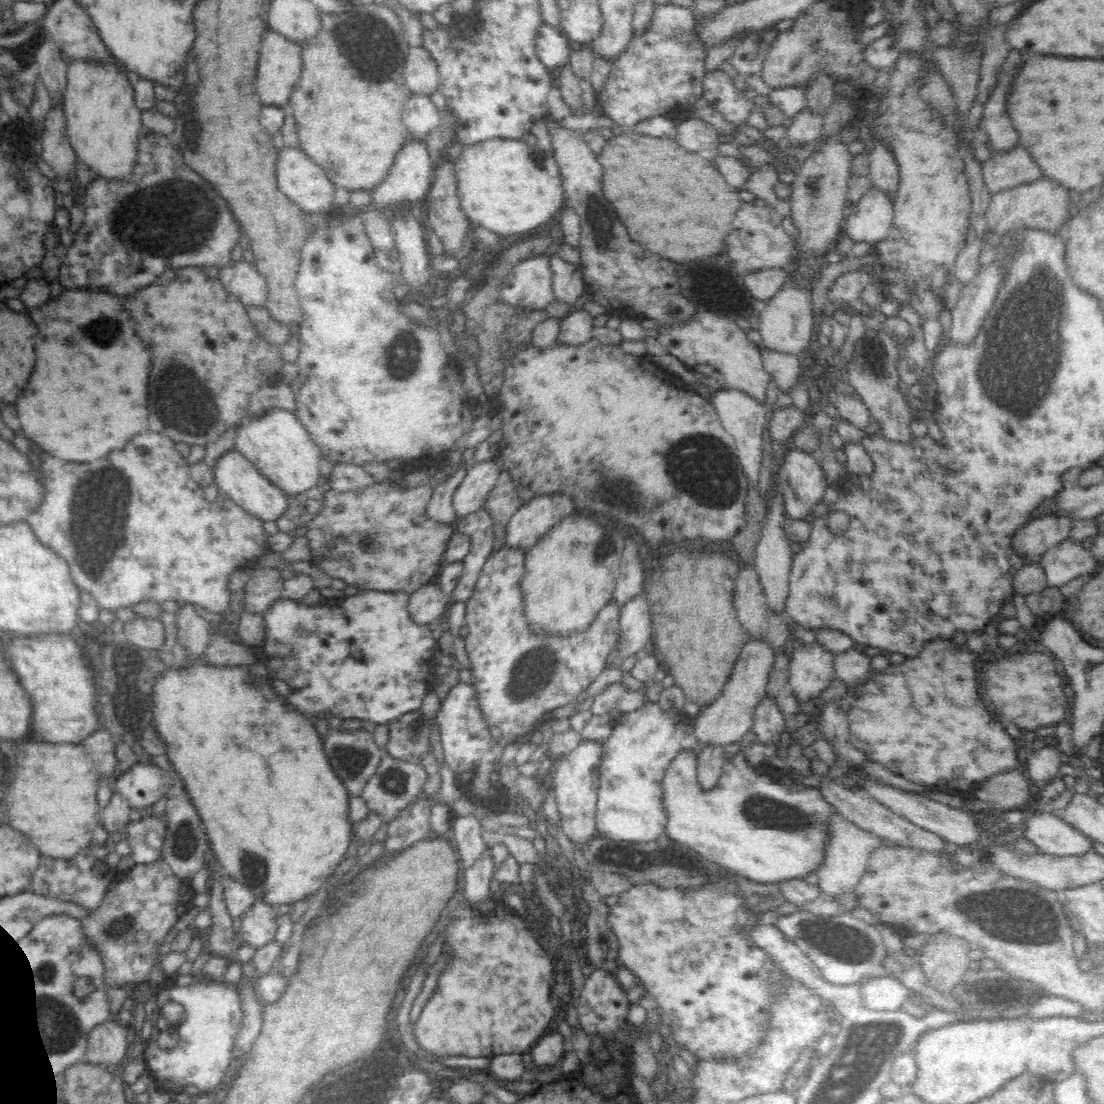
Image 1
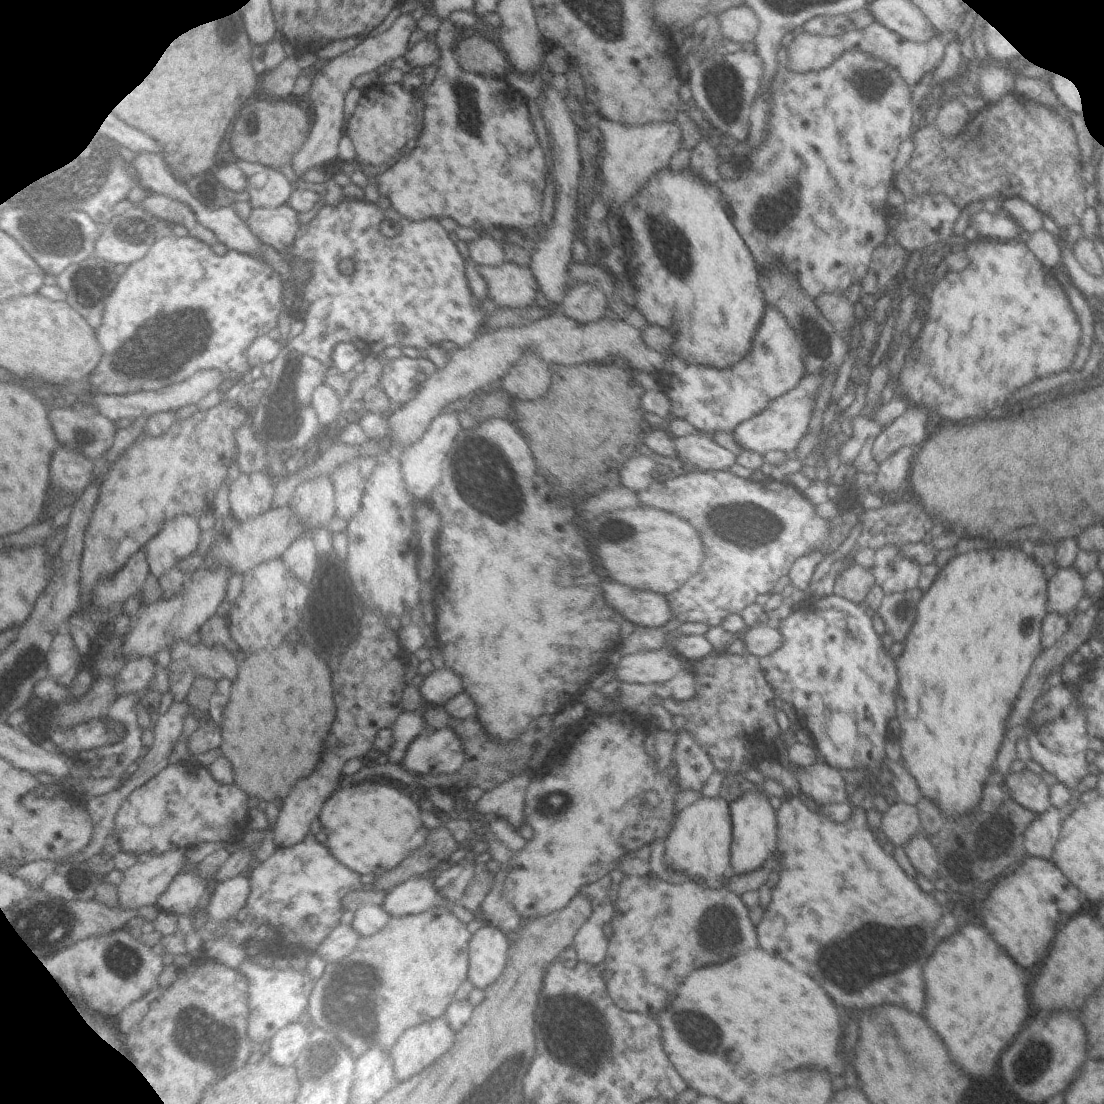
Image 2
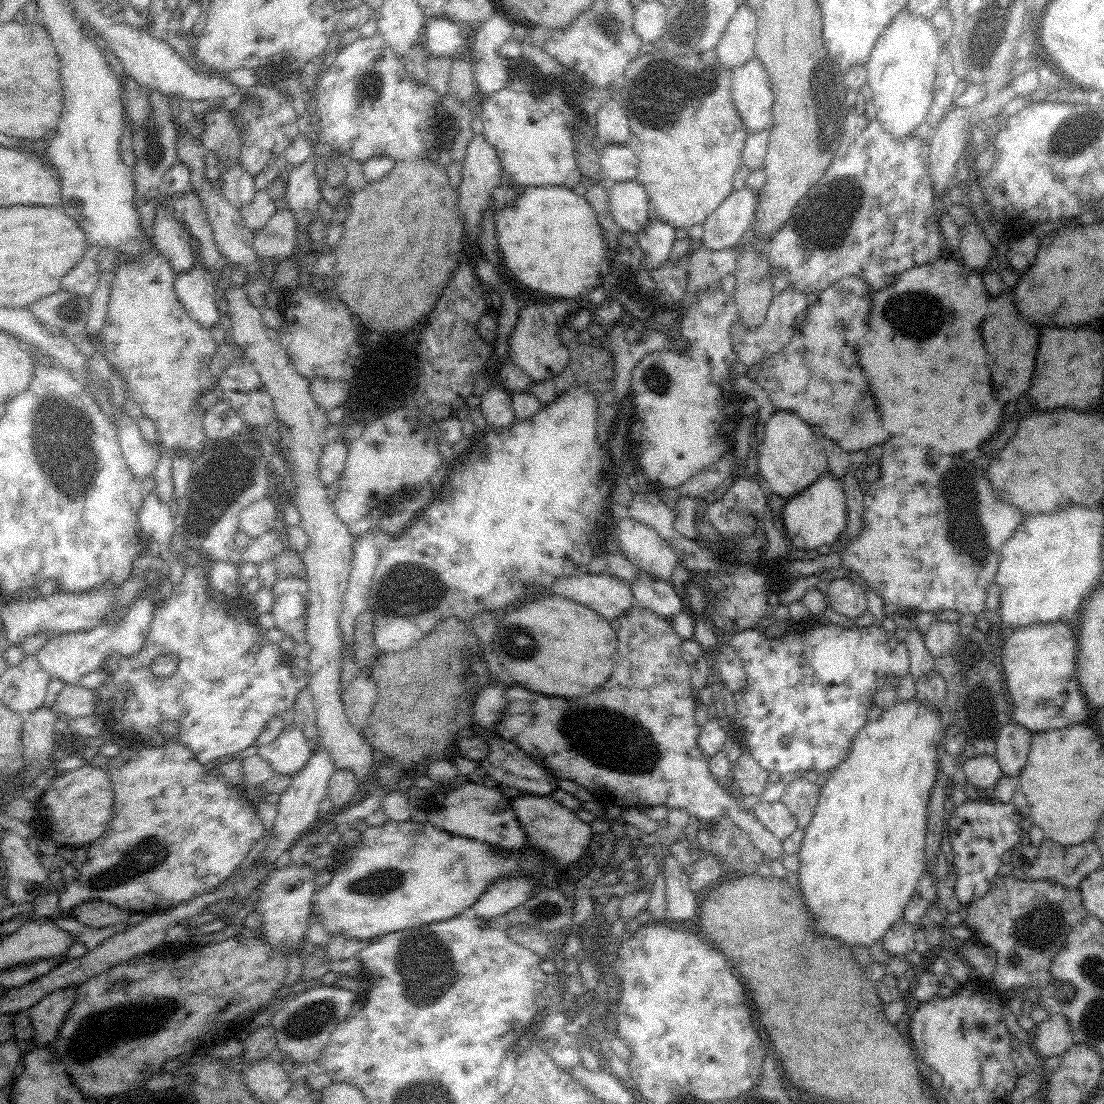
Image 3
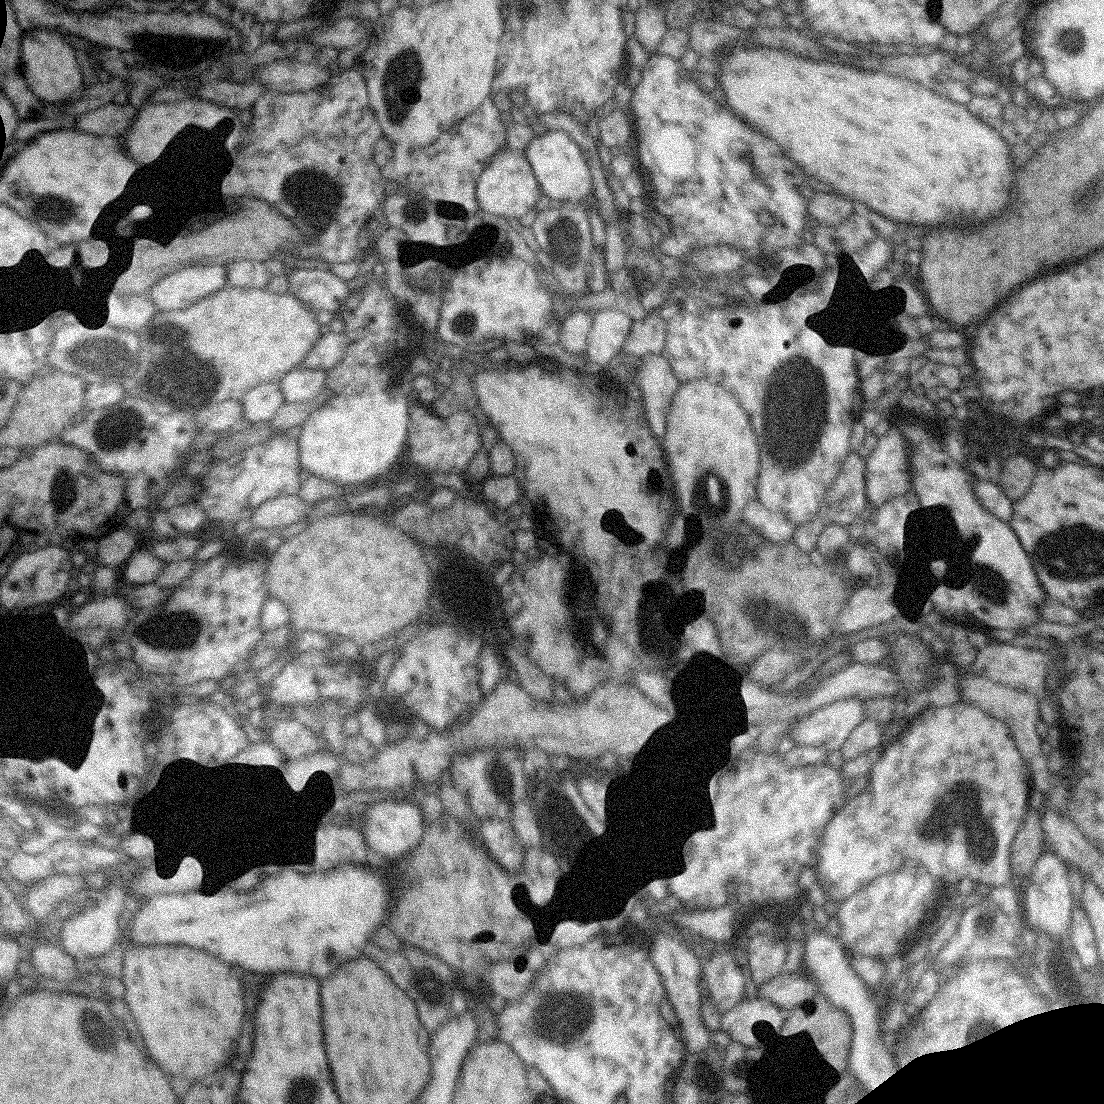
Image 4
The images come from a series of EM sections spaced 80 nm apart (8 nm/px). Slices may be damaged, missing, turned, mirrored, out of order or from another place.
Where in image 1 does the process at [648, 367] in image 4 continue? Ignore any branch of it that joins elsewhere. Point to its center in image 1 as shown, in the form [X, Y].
[528, 524]

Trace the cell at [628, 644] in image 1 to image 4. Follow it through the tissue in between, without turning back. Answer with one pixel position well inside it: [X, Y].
[773, 526]

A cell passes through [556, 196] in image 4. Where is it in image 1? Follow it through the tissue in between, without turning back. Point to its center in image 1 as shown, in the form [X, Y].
[245, 487]

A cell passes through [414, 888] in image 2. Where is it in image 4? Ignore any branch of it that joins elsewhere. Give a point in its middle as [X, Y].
[301, 385]

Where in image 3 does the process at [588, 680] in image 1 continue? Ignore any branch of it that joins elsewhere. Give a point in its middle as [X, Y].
[634, 747]

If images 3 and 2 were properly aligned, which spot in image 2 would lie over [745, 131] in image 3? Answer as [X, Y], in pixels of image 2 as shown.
[436, 1021]

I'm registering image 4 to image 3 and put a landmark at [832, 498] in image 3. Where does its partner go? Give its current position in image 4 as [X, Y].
[538, 144]

